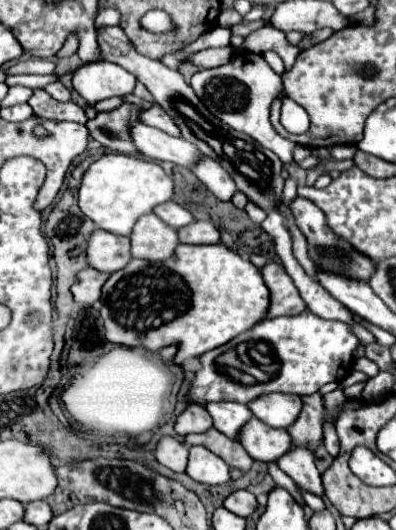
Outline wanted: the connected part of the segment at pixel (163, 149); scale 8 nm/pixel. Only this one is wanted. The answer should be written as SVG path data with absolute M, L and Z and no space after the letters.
M144 122L132 124L132 140L138 152L150 160L168 160L184 168L194 168L202 160L202 152L182 136L174 138Z

